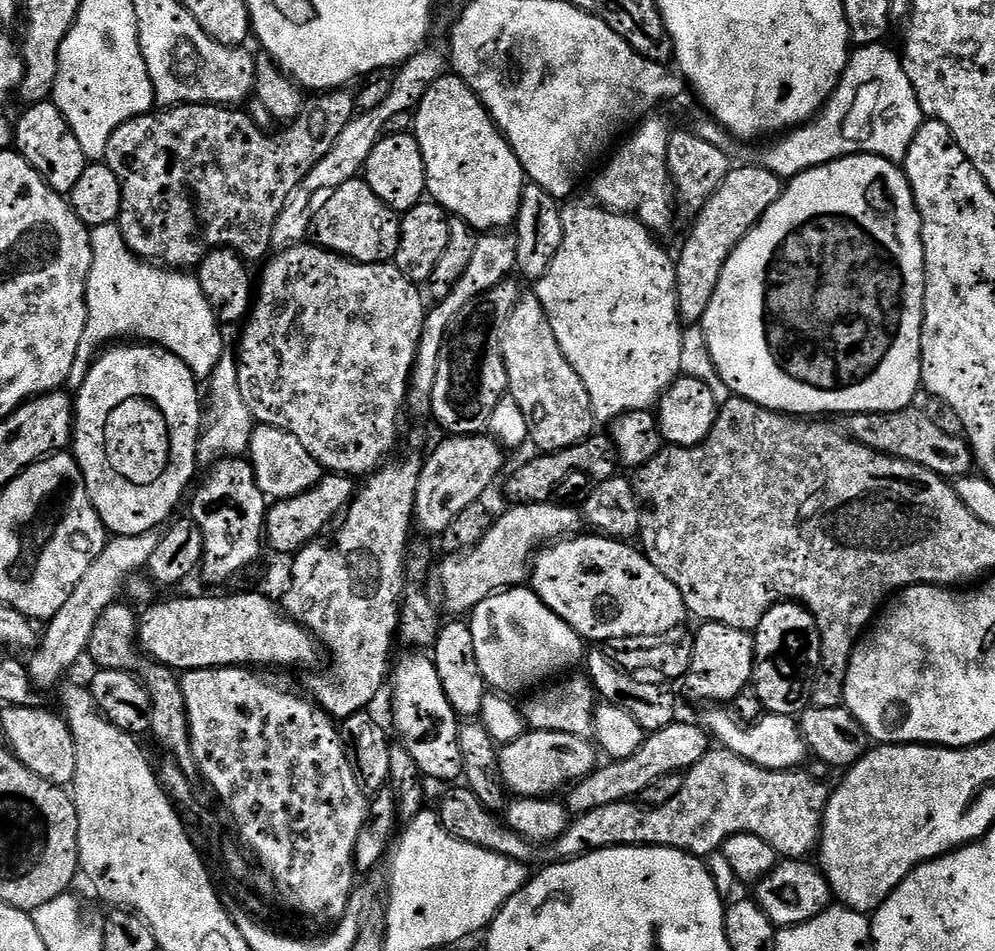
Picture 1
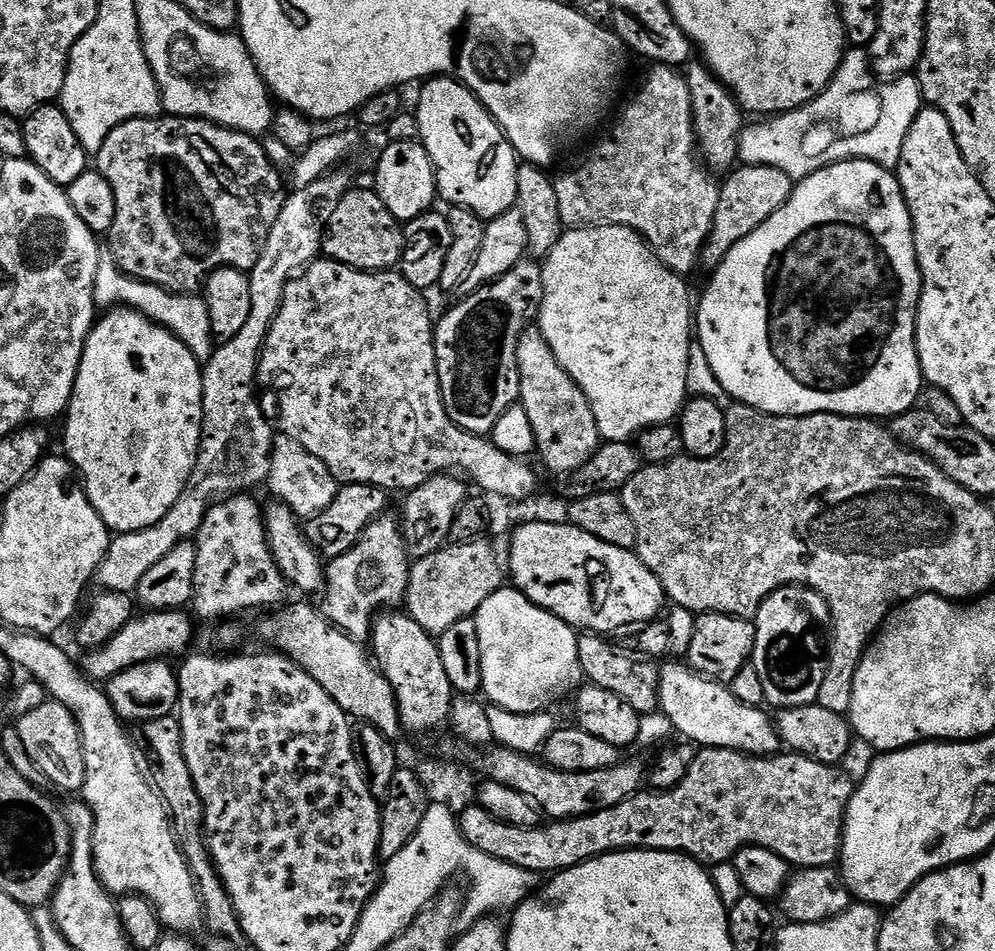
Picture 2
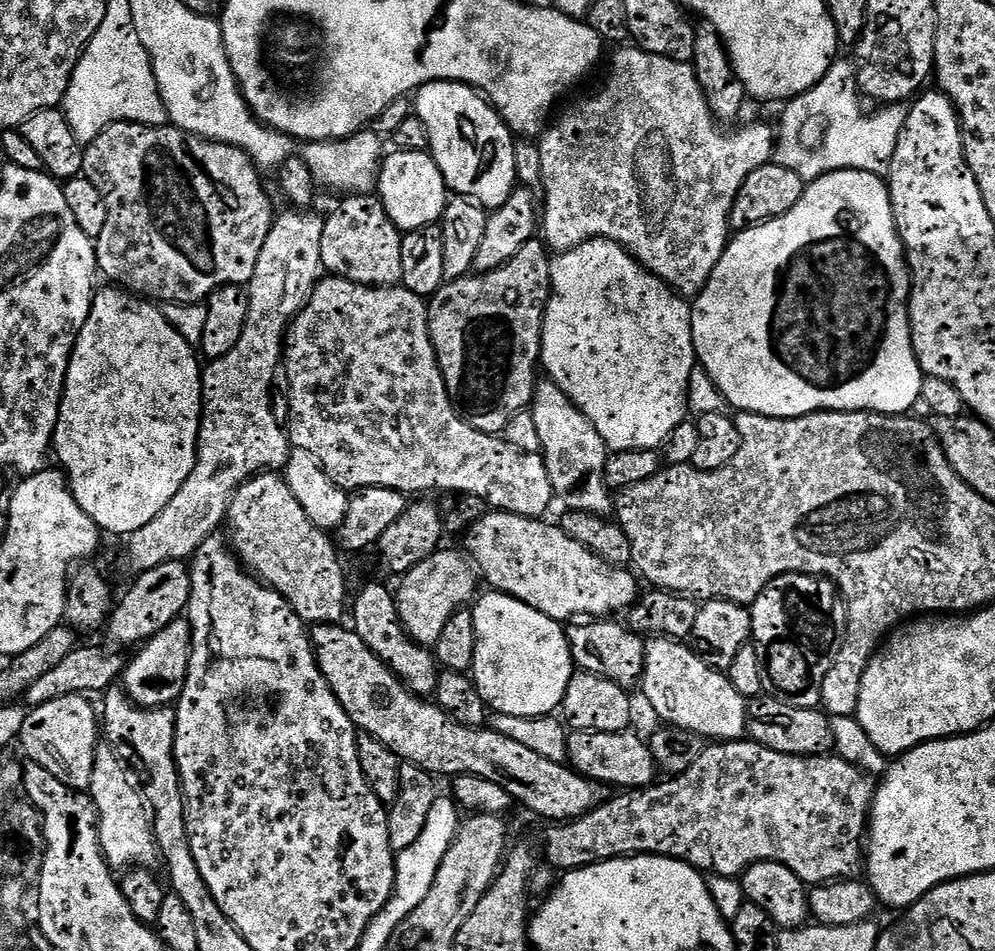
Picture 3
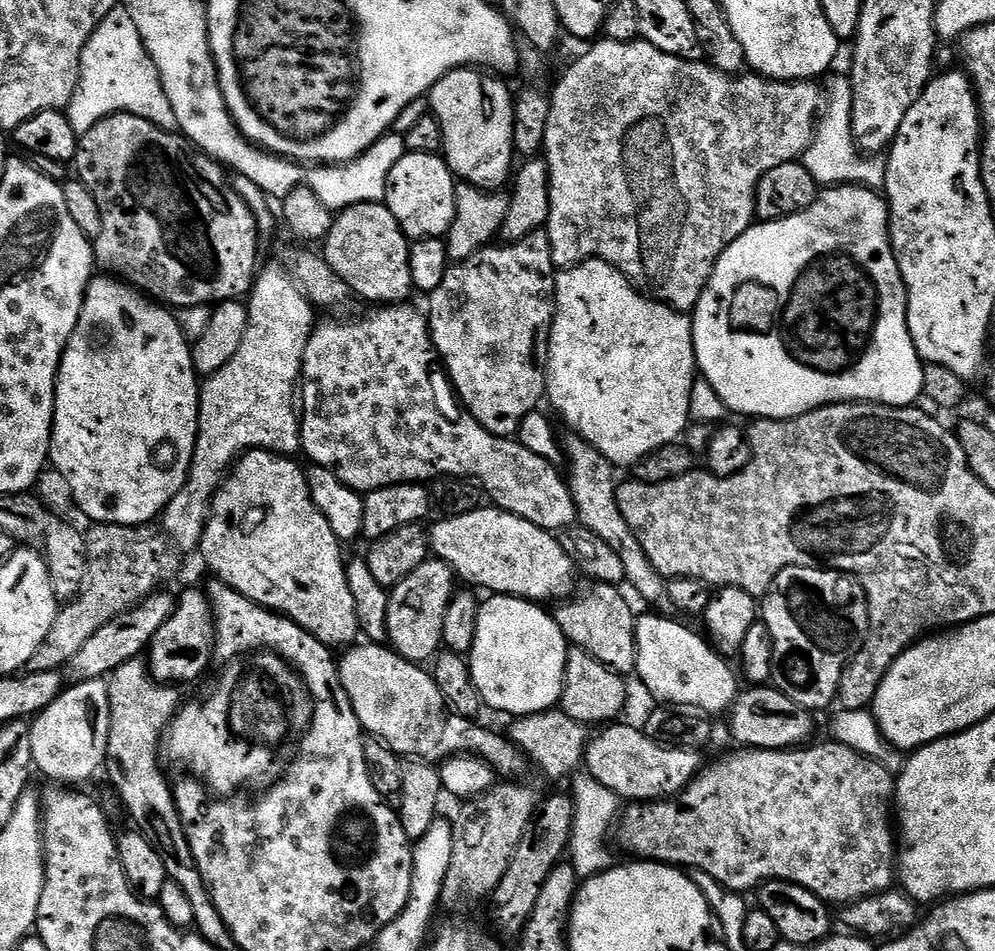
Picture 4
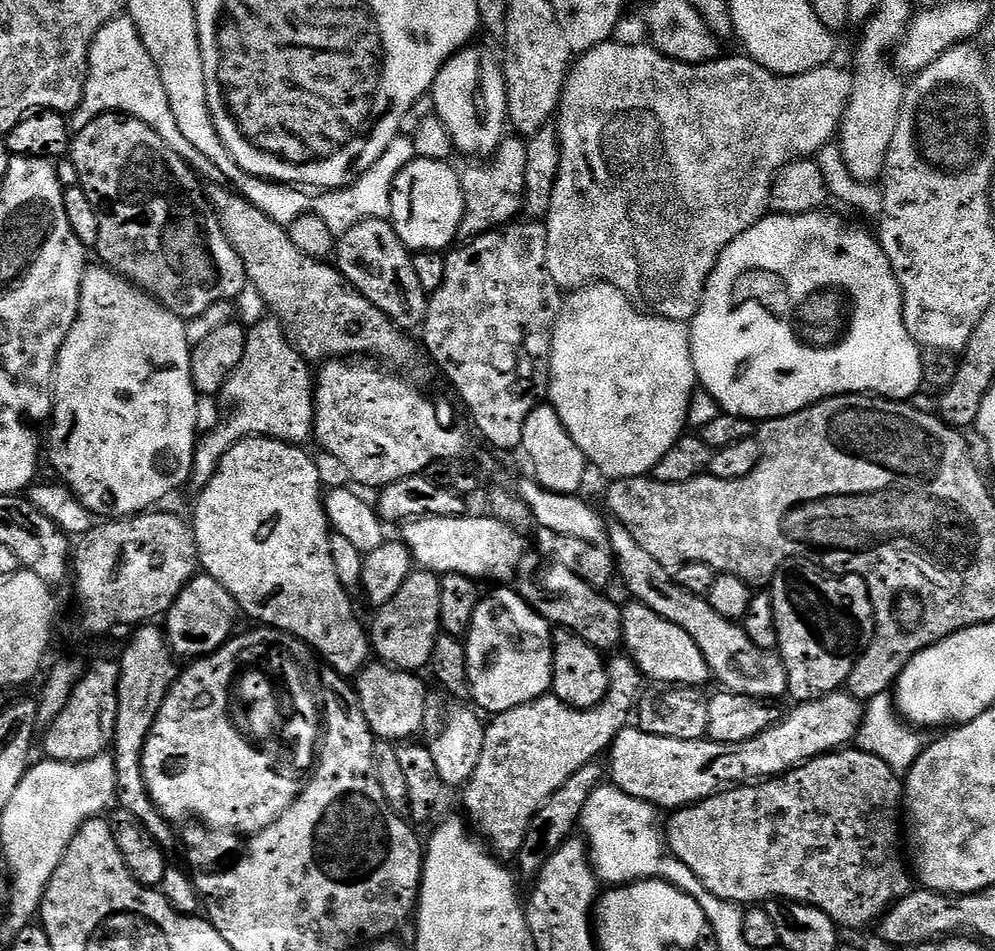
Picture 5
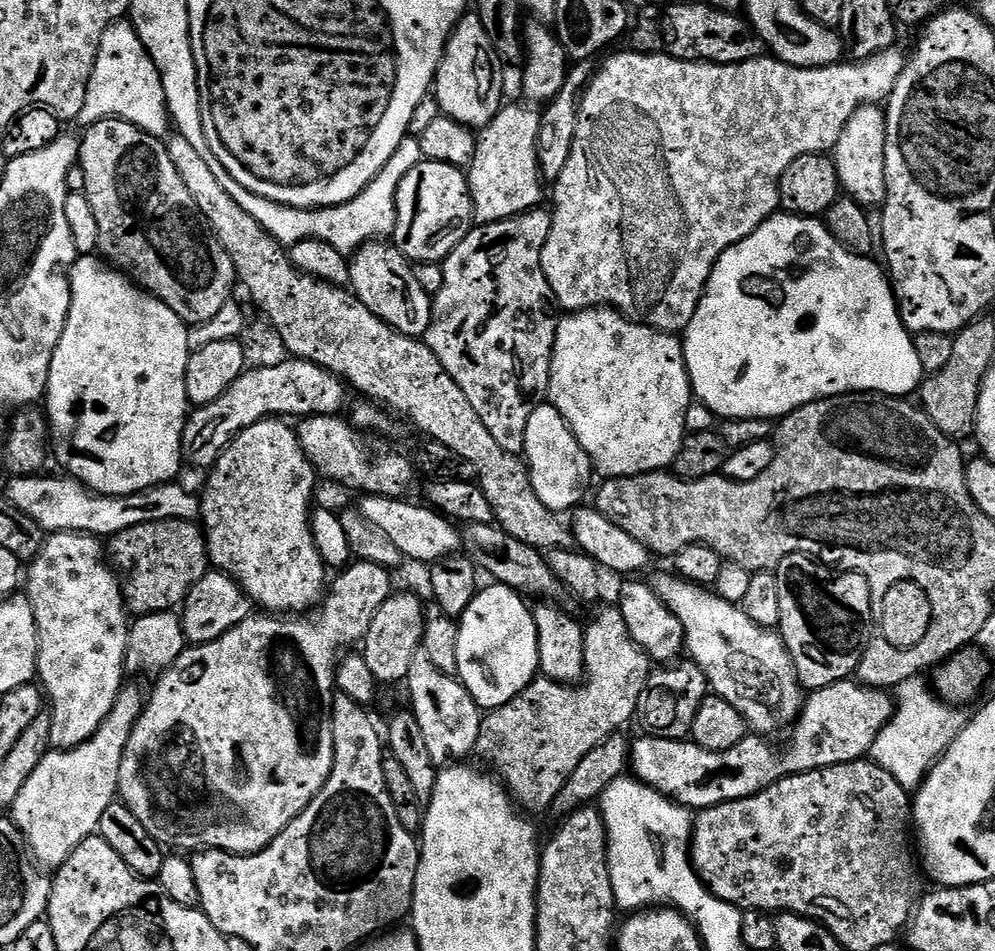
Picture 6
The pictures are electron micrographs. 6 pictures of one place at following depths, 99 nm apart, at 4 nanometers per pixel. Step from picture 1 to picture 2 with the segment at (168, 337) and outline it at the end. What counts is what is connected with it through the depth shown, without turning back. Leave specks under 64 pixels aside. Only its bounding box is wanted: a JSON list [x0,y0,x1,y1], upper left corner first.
[92,255,214,362]

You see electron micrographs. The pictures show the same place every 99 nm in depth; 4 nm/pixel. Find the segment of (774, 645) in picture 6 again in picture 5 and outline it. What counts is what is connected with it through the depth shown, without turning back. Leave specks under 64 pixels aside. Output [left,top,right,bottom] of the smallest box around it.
[607,522,788,702]

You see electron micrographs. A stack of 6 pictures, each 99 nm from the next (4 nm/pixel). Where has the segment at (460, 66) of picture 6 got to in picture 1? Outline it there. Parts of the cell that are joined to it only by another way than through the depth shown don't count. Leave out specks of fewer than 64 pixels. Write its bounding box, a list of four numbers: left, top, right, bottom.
[414,74,526,230]

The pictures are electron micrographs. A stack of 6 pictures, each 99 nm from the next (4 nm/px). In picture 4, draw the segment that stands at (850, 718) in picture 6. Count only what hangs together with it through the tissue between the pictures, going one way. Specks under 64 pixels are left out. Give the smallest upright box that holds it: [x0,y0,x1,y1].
[583,722,700,802]

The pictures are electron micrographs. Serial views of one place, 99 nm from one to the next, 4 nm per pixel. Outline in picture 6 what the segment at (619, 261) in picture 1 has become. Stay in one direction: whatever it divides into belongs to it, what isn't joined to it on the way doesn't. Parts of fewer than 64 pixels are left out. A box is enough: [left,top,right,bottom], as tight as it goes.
[547,308,694,479]

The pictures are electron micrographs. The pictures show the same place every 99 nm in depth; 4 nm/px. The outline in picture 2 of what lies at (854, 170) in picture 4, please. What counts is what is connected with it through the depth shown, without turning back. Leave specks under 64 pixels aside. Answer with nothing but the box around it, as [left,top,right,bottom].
[736,47,924,182]

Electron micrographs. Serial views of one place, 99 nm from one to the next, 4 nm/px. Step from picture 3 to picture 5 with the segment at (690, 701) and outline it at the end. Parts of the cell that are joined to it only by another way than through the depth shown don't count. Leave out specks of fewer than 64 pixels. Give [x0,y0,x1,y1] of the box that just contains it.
[623,603,710,686]

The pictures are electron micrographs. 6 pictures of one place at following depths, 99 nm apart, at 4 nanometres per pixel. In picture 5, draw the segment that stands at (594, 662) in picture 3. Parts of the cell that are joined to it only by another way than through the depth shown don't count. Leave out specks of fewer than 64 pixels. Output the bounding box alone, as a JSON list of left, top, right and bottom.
[515,562,624,654]

